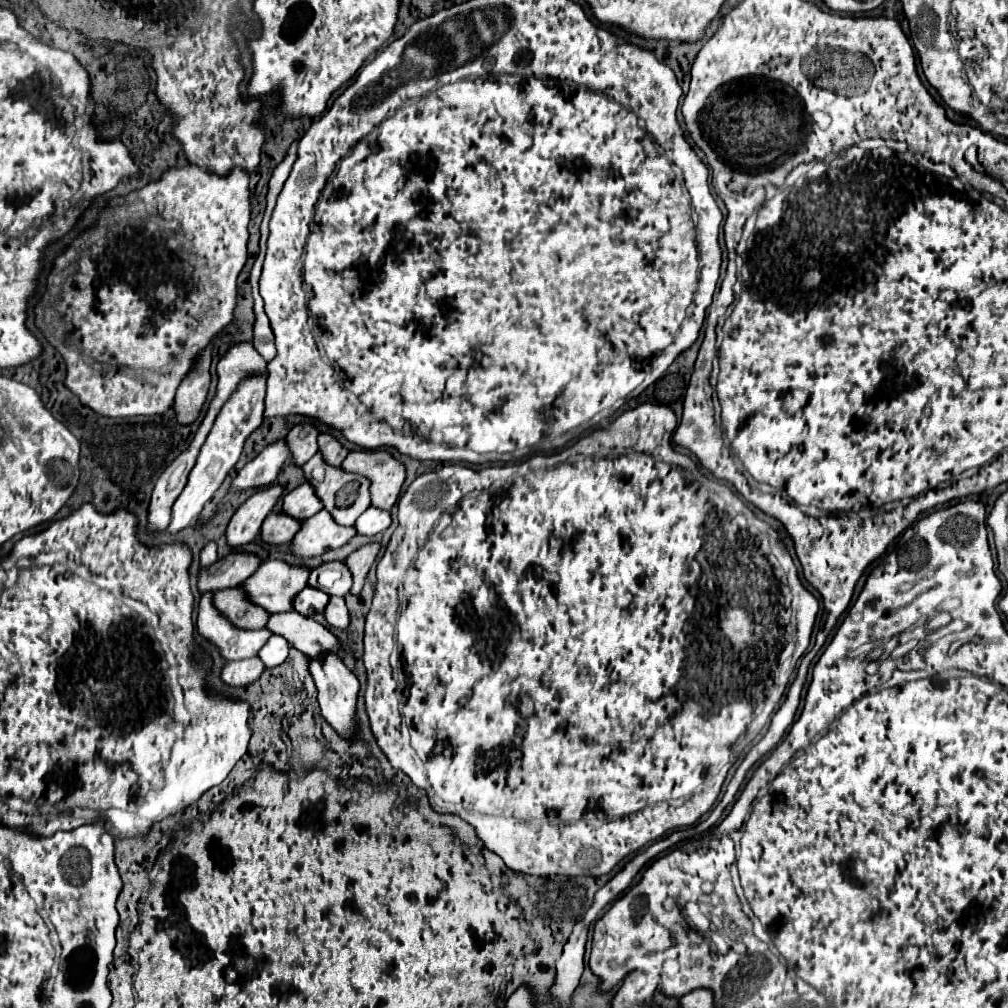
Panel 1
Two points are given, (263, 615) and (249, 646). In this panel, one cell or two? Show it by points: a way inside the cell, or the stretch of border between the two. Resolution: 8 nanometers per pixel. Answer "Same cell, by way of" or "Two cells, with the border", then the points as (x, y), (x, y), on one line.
Two cells, with the border (222, 612), (225, 613), (225, 616), (228, 616), (228, 619), (232, 621), (234, 625), (237, 625), (237, 628), (256, 630), (267, 627)

